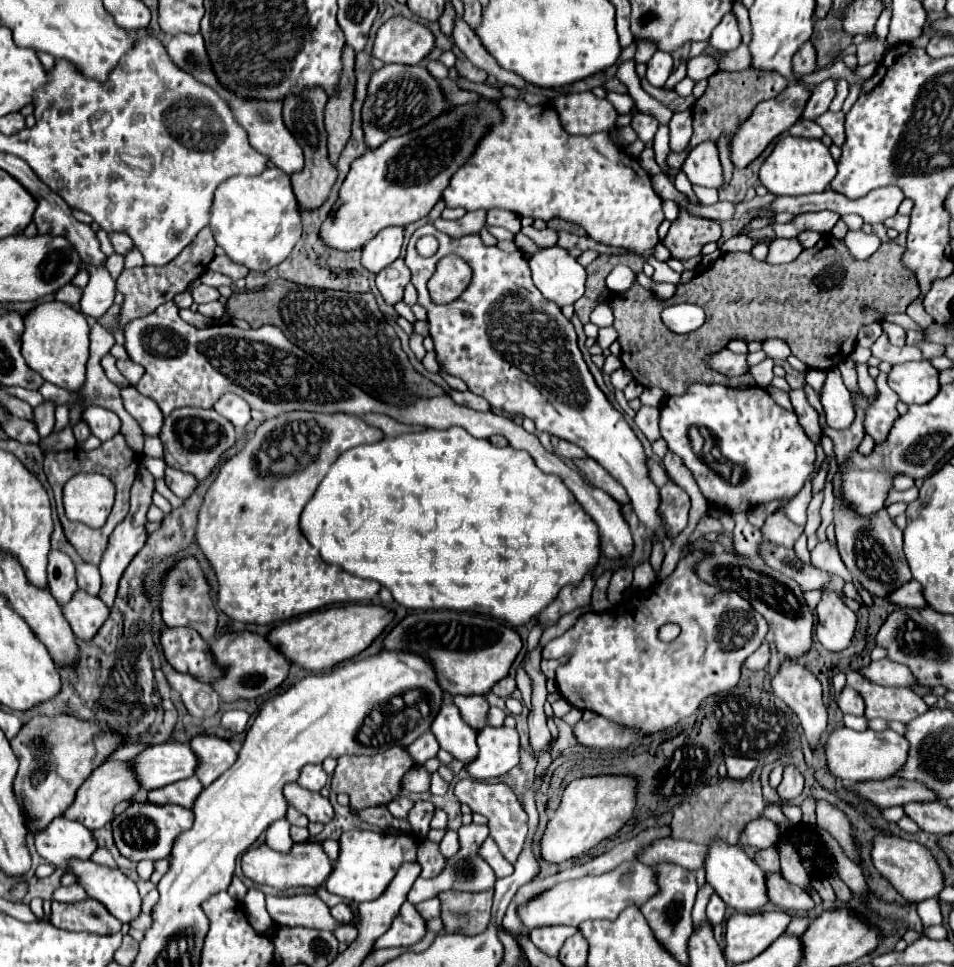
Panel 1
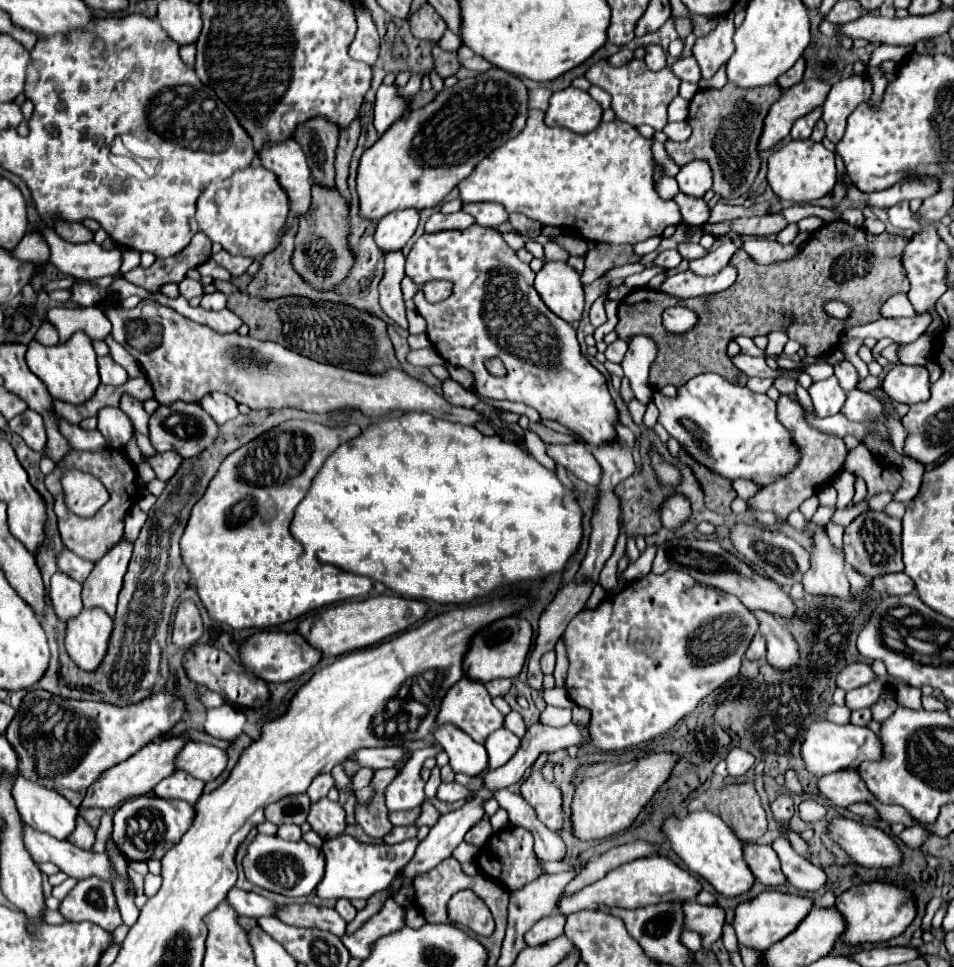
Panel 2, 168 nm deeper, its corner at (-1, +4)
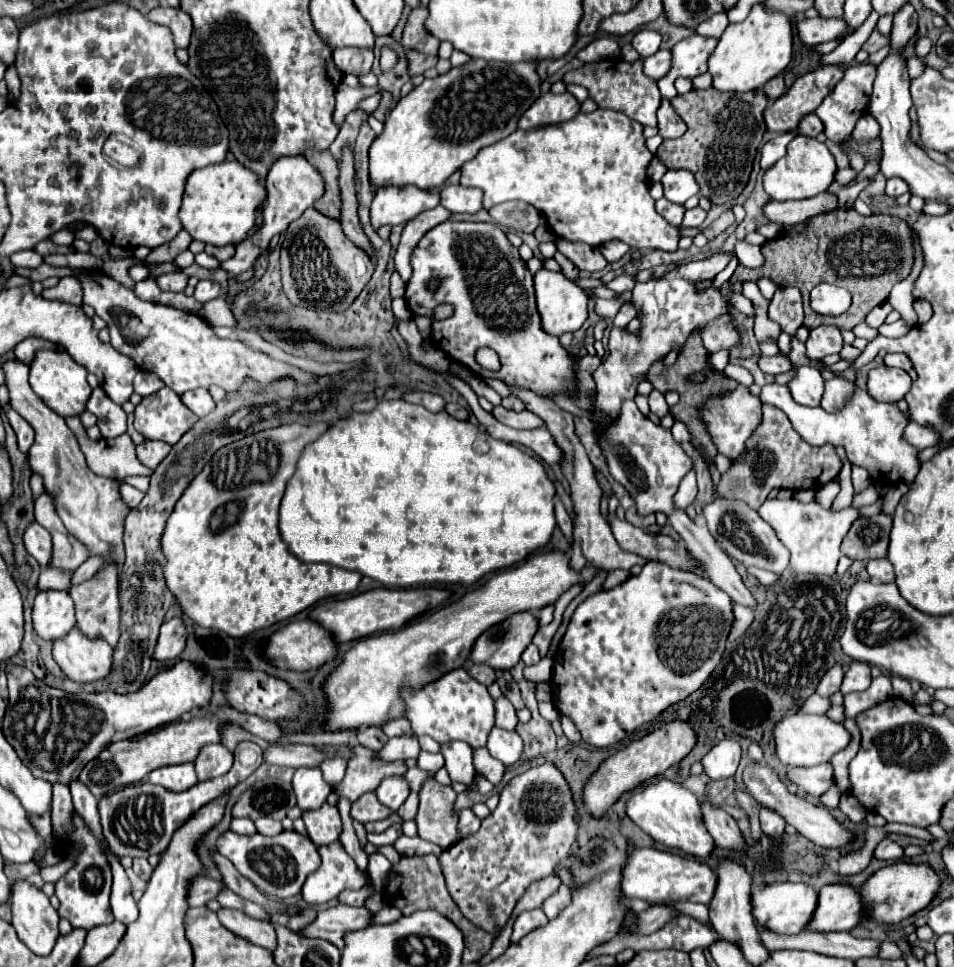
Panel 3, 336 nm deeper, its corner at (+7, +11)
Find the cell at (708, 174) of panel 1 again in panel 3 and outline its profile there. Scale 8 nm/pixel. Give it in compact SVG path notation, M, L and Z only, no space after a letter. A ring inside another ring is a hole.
M670 169L662 177L664 195L672 203L684 205L692 195L698 195L698 181L694 181L694 175L688 169Z

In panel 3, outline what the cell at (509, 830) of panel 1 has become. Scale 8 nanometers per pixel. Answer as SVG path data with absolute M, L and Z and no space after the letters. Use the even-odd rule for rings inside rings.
M430 777L420 789L420 807L416 815L418 835L426 841L450 847L454 843L452 825L452 799L454 789L450 785L440 785Z

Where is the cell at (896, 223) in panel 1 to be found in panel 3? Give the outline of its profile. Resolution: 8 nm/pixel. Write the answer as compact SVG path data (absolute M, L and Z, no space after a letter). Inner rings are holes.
M892 177L892 179L886 181L886 195L890 195L890 197L900 197L900 195L906 193L906 191L908 191L908 185L906 185L902 179Z

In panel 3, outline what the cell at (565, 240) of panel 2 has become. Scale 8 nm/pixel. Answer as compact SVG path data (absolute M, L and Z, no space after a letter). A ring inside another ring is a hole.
M558 237L556 245L558 245L558 251L564 253L578 269L600 271L600 269L606 267L606 259L604 259L604 255L598 251L598 247L590 247L590 245L586 245L586 243L566 241L564 237Z

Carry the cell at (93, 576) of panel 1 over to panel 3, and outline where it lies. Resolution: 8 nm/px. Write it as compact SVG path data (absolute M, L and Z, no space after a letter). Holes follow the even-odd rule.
M32 523L26 533L24 533L24 545L26 551L42 565L48 567L50 565L50 533L46 533L46 529L38 523Z

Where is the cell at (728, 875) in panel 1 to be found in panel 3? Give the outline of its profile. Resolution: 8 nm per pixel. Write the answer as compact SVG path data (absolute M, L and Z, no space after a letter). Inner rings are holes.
M660 779L658 783L644 785L642 791L634 793L628 803L626 803L626 813L628 817L644 831L648 833L654 841L678 849L690 857L696 859L706 859L714 851L714 839L710 837L704 821L702 821L702 809L696 797L684 789L682 785L670 781L670 779Z

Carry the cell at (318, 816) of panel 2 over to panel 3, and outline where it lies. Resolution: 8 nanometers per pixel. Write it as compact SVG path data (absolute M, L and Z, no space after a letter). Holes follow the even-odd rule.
M326 803L320 809L302 813L302 819L314 845L330 845L338 841L338 835L342 831L342 821L336 807Z

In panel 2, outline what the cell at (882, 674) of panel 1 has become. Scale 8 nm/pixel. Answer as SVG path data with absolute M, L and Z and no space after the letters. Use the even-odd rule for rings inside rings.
M856 662L856 664L848 664L846 668L840 670L840 674L836 676L836 686L842 688L844 692L850 692L854 688L868 684L874 678L876 678L876 674L872 672L872 668L868 664Z

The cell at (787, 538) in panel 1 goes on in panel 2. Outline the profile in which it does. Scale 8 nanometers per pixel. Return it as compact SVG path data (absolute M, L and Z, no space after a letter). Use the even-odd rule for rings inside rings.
M780 396L776 404L778 404L778 422L784 428L788 428L788 432L792 434L792 442L800 452L800 460L792 472L788 472L782 478L776 478L772 484L766 484L764 488L760 488L748 500L748 508L752 508L752 510L760 510L760 508L762 510L774 510L778 514L780 522L784 522L792 510L796 510L806 498L814 496L822 486L830 484L832 478L842 470L844 458L846 458L846 446L844 446L842 438L822 436L822 432L814 432L814 428L810 428L804 422L802 406L798 402L790 400L788 396Z

